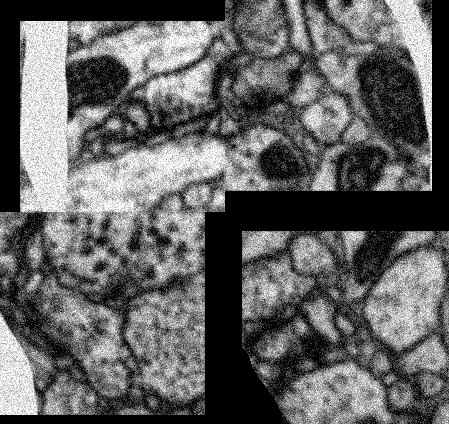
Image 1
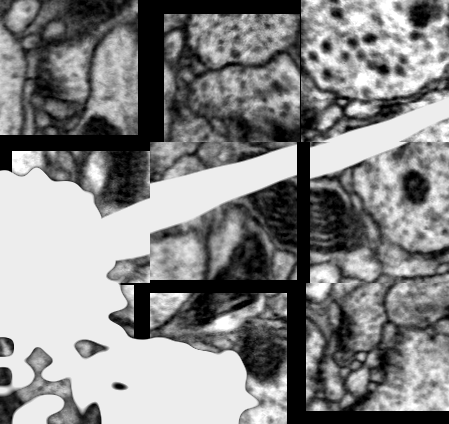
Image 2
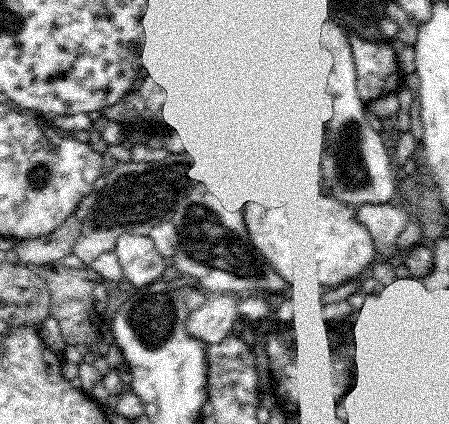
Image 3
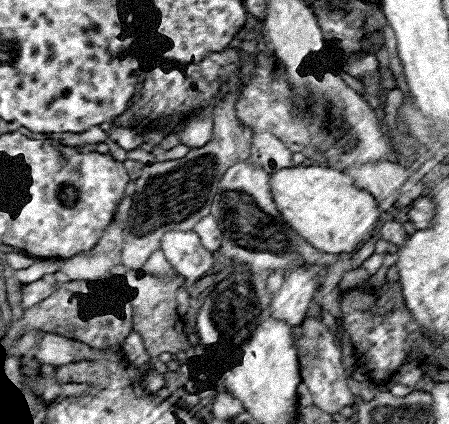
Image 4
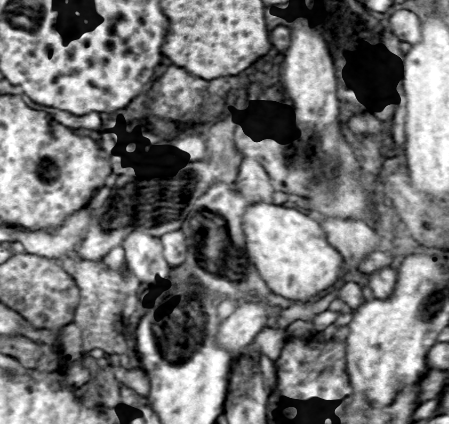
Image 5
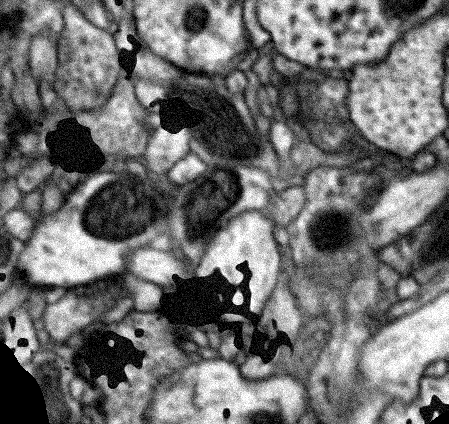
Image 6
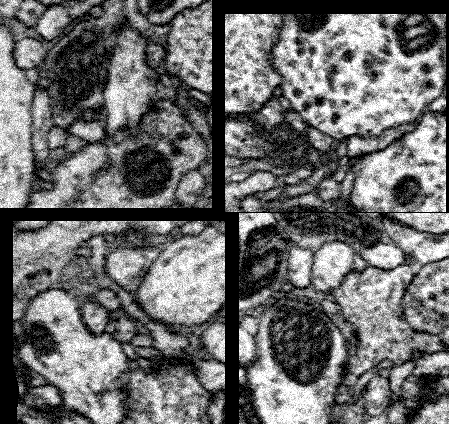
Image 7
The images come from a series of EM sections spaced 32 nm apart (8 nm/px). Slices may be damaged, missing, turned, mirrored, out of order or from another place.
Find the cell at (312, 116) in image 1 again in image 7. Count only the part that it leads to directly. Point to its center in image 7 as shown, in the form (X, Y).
(332, 266)

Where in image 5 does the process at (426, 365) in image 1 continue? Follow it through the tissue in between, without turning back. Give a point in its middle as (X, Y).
(351, 238)

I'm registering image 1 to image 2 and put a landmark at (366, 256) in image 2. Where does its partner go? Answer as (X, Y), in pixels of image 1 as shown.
(345, 61)

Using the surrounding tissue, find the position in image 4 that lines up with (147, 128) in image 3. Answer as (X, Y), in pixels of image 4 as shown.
(160, 128)

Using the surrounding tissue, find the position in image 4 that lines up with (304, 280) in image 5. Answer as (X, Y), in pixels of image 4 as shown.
(343, 230)

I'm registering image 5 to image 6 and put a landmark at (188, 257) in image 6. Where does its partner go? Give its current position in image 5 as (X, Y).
(252, 289)

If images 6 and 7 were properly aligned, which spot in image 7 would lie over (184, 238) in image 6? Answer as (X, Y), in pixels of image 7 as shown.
(243, 304)

